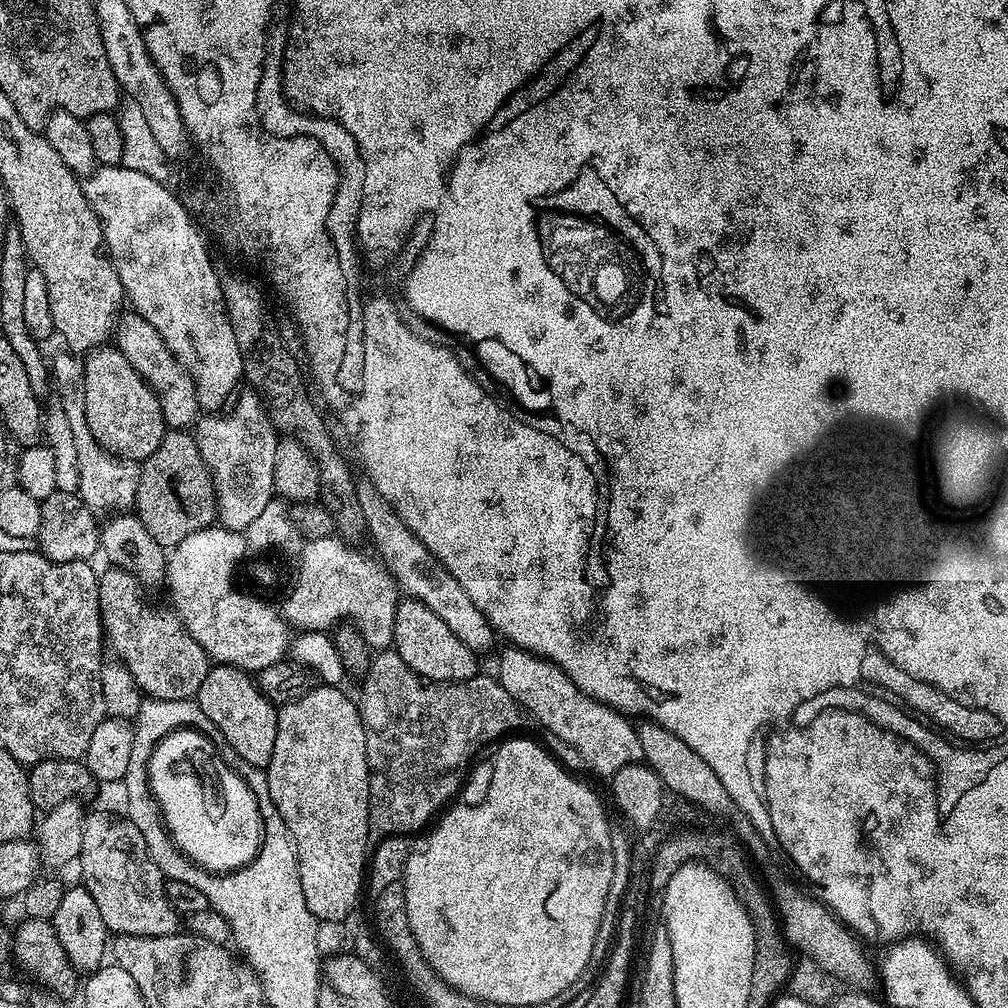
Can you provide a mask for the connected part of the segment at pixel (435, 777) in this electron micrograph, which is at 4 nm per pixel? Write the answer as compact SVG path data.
M395 650L377 651L371 657L362 683L364 689L358 695L358 707L364 723L368 755L368 823L371 831L380 832L381 837L408 836L418 831L449 803L447 800L452 795L455 797L461 791L466 769L473 763L472 755L476 748L491 740L499 741L515 733L512 732L515 728L530 724L528 711L506 694L495 675L477 674L456 684L437 684L412 672Z

